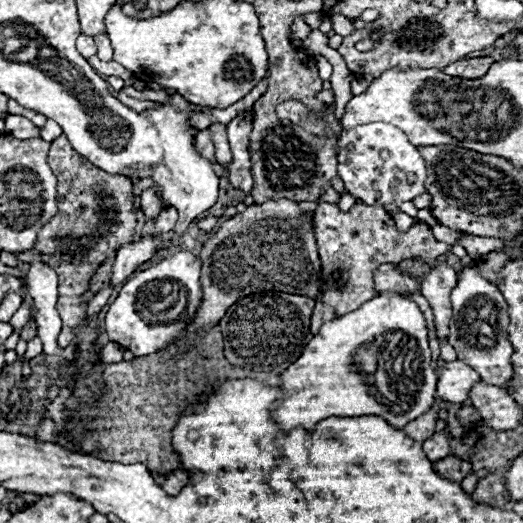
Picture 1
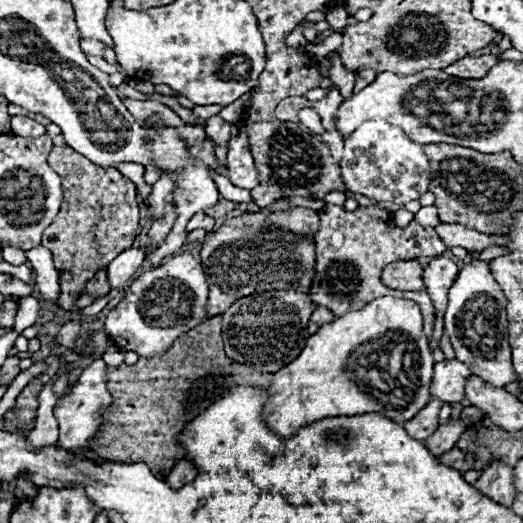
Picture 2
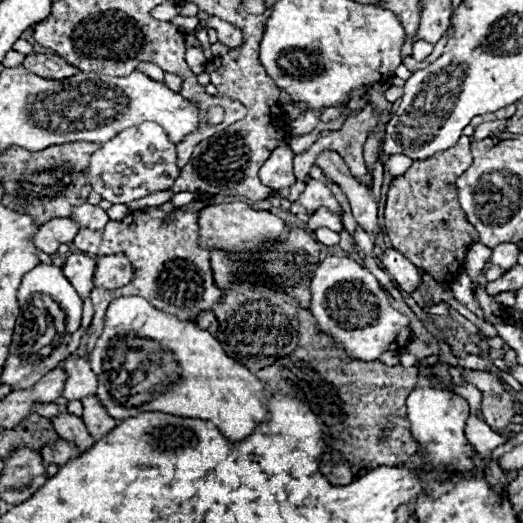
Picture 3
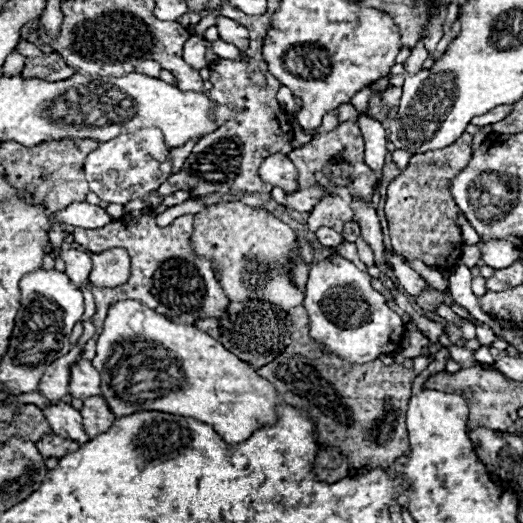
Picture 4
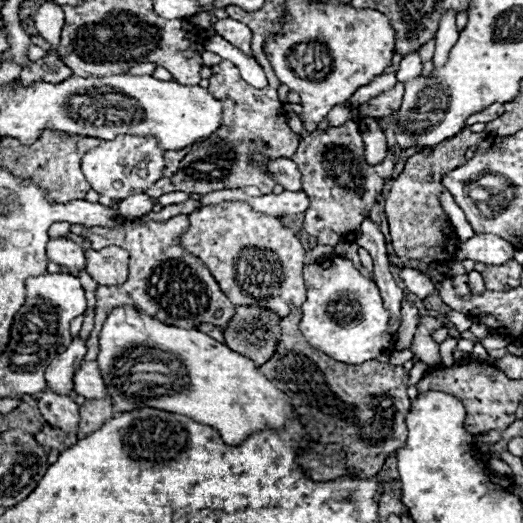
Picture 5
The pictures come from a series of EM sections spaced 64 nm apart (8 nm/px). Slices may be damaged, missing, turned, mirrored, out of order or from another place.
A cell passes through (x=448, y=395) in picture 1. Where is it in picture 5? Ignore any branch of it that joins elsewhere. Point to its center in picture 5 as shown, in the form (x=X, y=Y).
(x=88, y=383)

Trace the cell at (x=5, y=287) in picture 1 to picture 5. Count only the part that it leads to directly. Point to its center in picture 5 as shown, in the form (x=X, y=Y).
(x=508, y=276)

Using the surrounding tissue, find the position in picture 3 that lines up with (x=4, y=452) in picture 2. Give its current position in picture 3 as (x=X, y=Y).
(x=518, y=452)

